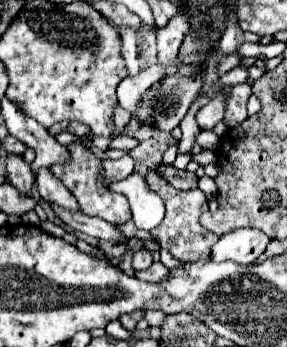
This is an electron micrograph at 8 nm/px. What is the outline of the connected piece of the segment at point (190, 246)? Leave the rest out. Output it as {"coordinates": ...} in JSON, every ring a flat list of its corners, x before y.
{"coordinates":[[155,171,147,173,147,183,149,187,165,201,167,205,167,213,165,219,161,221,159,227,155,227,151,231,151,235,155,235,159,239,161,249,171,251,171,255,179,261,207,261,211,257,211,245,217,241,217,235,213,235,211,231,203,229,199,223,199,215,203,213,203,209,207,209,207,197,203,195,201,189,191,189,191,191,179,191,173,185,169,185,161,175,157,175]]}

